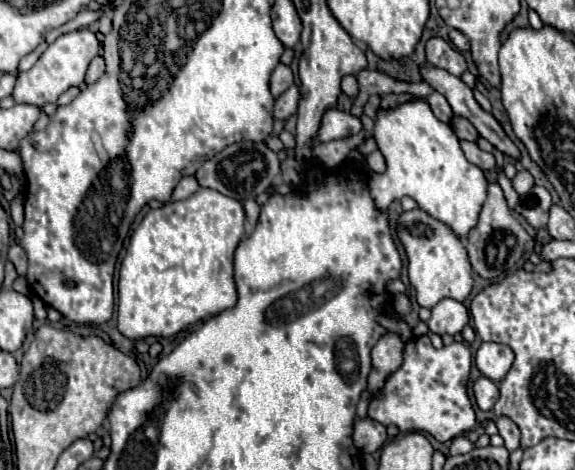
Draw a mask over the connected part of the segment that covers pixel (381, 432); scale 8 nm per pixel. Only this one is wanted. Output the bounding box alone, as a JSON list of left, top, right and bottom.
[353,416,387,452]

